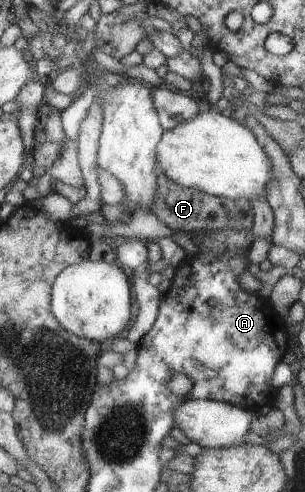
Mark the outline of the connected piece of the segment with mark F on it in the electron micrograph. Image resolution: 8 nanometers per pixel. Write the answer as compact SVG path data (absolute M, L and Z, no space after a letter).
M160 173L157 178L157 195L153 202L153 212L168 228L185 233L190 233L194 229L250 231L254 224L253 208L248 199L240 197L220 200L217 196L183 187Z

